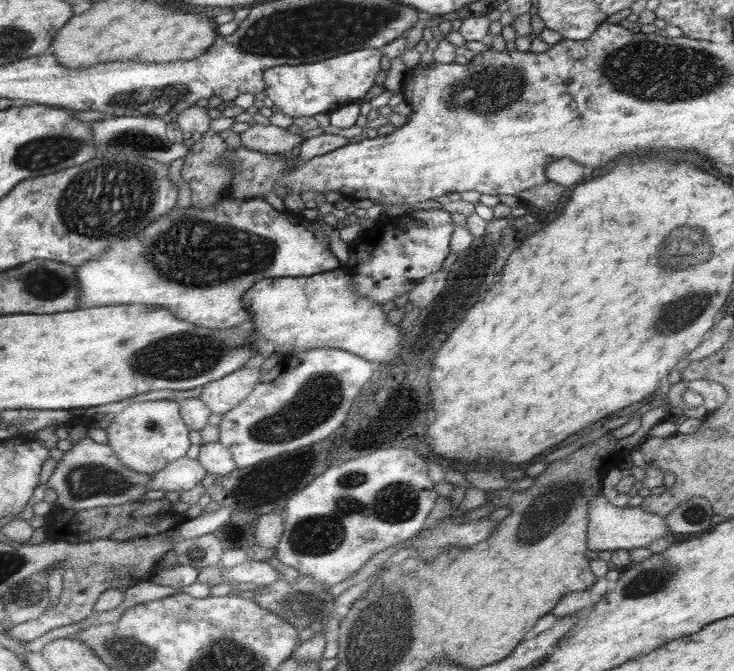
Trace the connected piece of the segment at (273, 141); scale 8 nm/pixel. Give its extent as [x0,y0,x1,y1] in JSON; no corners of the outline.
[239,120,317,155]

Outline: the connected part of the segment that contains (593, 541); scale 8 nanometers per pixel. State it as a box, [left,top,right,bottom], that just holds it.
[586,494,670,551]

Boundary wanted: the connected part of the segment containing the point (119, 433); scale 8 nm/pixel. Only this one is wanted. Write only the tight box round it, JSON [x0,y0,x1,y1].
[106,398,190,473]

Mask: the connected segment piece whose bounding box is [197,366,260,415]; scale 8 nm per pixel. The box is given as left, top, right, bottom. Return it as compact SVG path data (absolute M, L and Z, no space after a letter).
M239 367L223 378L201 386L203 388L197 398L207 405L211 414L222 415L250 395L259 377L257 367Z

